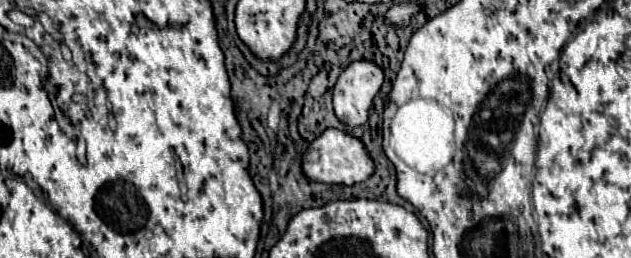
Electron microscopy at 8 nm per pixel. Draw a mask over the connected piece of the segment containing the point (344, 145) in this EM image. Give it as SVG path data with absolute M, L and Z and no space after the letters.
M327 128L319 138L315 138L307 152L303 154L303 172L307 178L317 180L317 182L327 182L327 184L357 184L373 176L375 172L375 162L371 160L365 144L351 136L349 132L337 130L337 128Z

